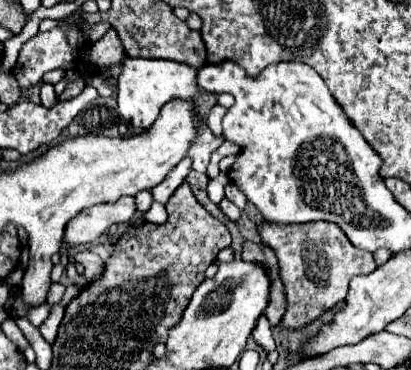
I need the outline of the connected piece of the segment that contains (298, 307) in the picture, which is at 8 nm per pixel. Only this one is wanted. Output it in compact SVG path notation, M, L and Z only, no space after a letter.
M262 222L258 226L262 244L270 246L280 264L280 278L286 288L288 308L282 318L284 326L304 326L318 318L324 310L336 302L344 302L348 282L352 276L368 274L376 268L370 252L360 250L348 242L344 232L332 222L308 222L308 224L274 224Z

